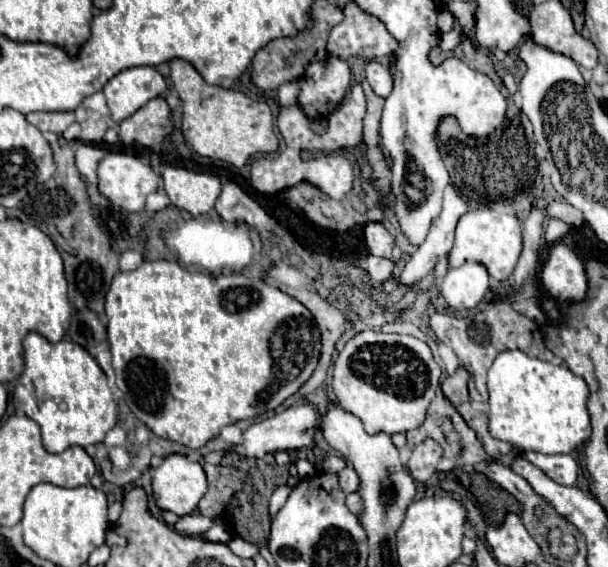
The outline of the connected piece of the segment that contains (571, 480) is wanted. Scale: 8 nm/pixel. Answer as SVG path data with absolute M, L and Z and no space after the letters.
M527 451L523 455L525 455L527 461L537 465L539 469L543 469L553 481L557 481L561 485L575 485L579 467L577 467L577 461L571 455L549 457L549 455L543 455L543 453L533 453L533 451Z

